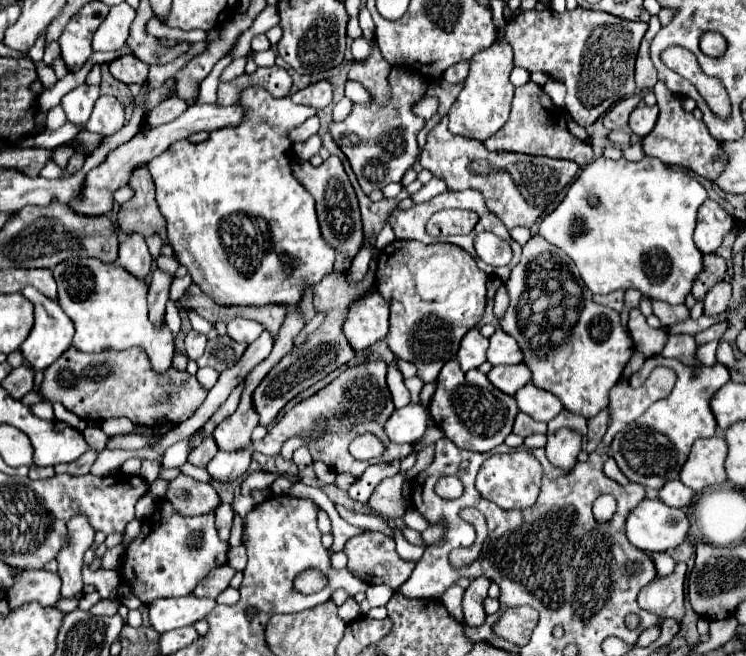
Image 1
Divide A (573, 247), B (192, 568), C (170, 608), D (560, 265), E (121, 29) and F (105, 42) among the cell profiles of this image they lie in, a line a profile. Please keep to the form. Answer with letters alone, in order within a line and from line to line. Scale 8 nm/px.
A
B
C
D
E F

